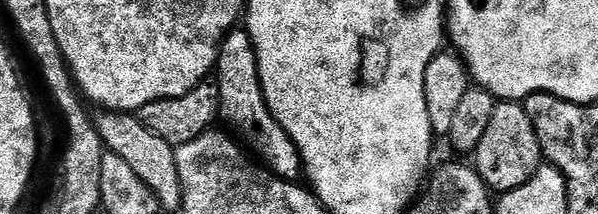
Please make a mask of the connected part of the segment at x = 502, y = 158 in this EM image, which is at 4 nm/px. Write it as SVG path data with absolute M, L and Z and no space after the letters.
M499 101L472 155L472 165L486 187L495 195L507 194L510 190L520 188L520 184L529 180L543 162L542 149L525 105L522 102Z

